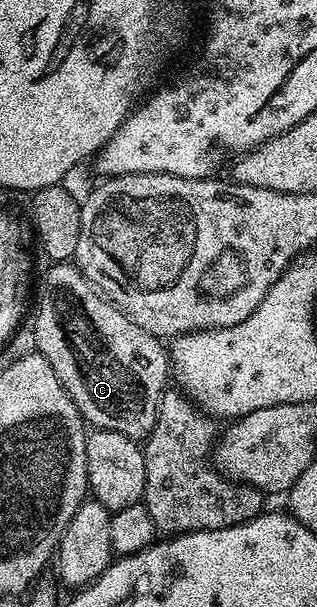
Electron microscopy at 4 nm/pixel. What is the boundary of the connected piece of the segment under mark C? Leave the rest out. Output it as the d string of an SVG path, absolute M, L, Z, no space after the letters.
M58 262L50 265L48 268L50 270L46 272L45 279L41 282L41 299L37 302L37 319L32 319L31 322L35 336L37 337L37 350L48 360L51 368L55 368L55 376L59 376L59 380L63 384L65 391L69 394L70 400L79 408L82 418L85 419L90 427L99 430L110 430L111 432L123 432L123 436L134 440L144 440L148 438L151 431L155 428L159 404L167 389L167 383L165 383L165 381L170 381L171 378L171 363L162 339L156 338L153 334L148 334L143 328L139 328L139 324L135 324L135 320L131 320L119 307L113 305L112 302L108 302L107 299L85 279L83 272L75 264Z

